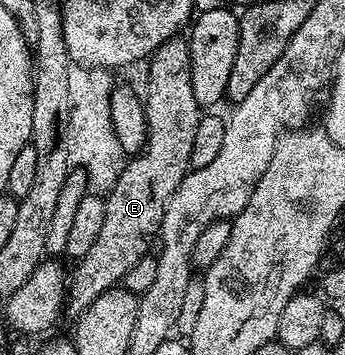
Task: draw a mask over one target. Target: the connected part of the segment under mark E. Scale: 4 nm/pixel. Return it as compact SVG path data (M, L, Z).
M176 35L169 38L163 45L155 50L149 57L149 65L147 68L147 96L145 92L145 103L143 105L143 113L147 115L147 141L143 147L143 151L137 156L132 156L122 165L122 171L119 173L109 192L105 196L105 222L101 226L101 231L97 237L97 242L93 242L93 247L89 249L89 254L85 254L74 265L75 273L70 273L69 287L67 289L67 299L65 308L68 313L78 314L87 309L93 302L97 302L97 298L101 298L101 294L105 294L110 288L116 287L125 278L125 274L129 274L129 270L137 263L137 258L148 255L152 251L151 240L153 241L159 235L159 227L163 221L163 211L169 202L169 198L177 190L177 186L181 186L181 182L186 178L187 173L192 171L191 155L193 154L193 137L197 135L197 126L201 119L201 106L197 102L197 98L193 98L193 78L191 77L191 63L189 62L190 46L188 41L182 35Z

